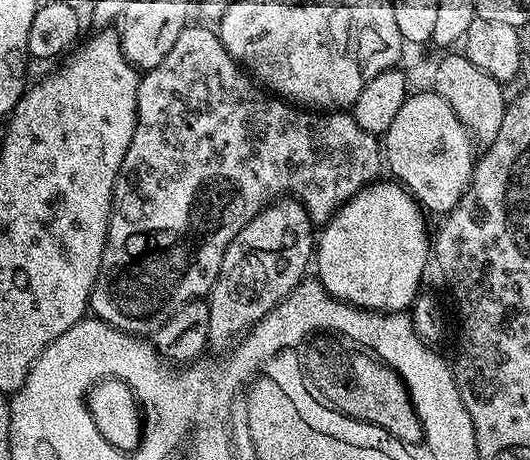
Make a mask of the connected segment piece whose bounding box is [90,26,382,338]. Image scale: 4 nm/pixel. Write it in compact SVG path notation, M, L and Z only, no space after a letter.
M189 26L182 30L182 34L178 34L178 42L174 42L174 46L170 49L170 54L166 54L166 58L162 58L162 62L158 62L158 66L147 69L140 77L140 85L138 86L138 98L136 99L136 125L134 126L134 138L130 138L130 150L126 150L126 158L122 158L122 166L118 170L118 178L114 186L114 194L112 195L112 217L108 223L108 237L106 238L106 246L102 250L102 266L98 270L98 278L92 287L92 299L90 301L90 312L93 317L102 322L106 322L110 326L114 326L123 332L129 332L131 336L139 336L141 338L151 337L158 329L161 328L167 320L178 310L182 310L182 306L186 306L192 300L199 300L207 297L212 291L214 282L218 278L218 270L222 266L222 258L226 254L226 246L230 246L230 242L234 238L234 234L238 234L238 230L242 230L242 226L246 226L246 222L250 222L253 218L267 208L274 200L287 197L291 194L295 199L303 204L308 217L312 219L313 225L323 226L327 224L328 219L338 211L338 209L346 203L354 194L358 194L365 186L373 183L381 175L382 172L382 144L379 139L370 134L366 134L366 130L362 130L362 126L358 126L358 122L354 122L354 118L344 110L305 110L300 106L293 106L289 101L275 95L269 94L241 65L236 63L236 59L229 54L226 46L222 46L219 31L208 28L195 28Z

